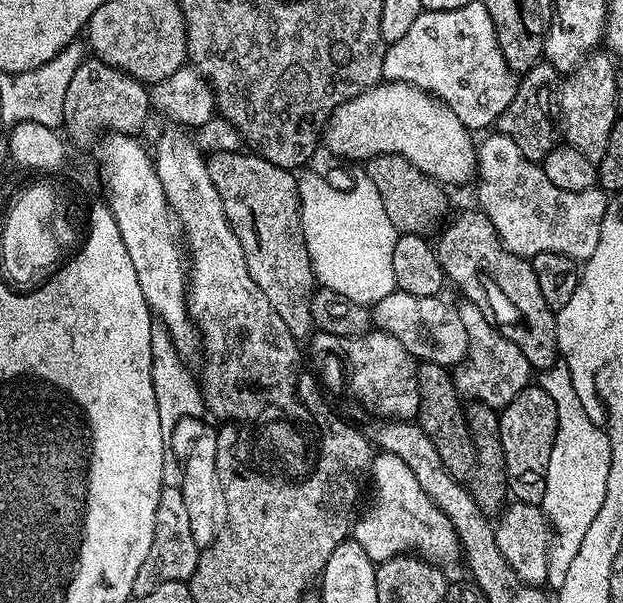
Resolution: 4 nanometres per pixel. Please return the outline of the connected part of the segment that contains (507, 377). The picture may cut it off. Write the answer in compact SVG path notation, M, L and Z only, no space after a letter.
M471 304L462 305L461 308L467 331L467 358L466 362L454 365L455 388L460 397L468 401L502 410L509 402L513 402L513 398L517 398L521 389L532 383L533 369L519 347L509 342L509 338L505 338L489 319L488 313L479 308Z

